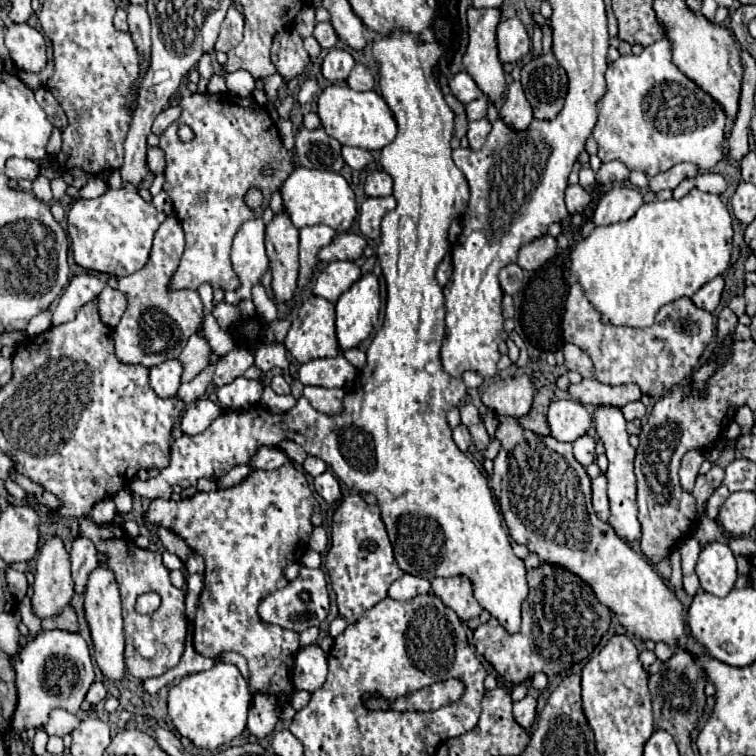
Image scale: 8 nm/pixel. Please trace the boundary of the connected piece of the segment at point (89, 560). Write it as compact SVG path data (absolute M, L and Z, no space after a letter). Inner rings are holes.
M76 537L72 551L70 551L70 561L72 561L72 579L74 579L74 591L78 595L84 593L86 583L88 583L88 573L96 569L98 557L96 557L96 547L90 539L86 537Z

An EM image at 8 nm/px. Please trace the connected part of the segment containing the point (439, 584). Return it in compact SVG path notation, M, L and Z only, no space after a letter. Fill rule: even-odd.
M448 577L434 579L432 593L444 601L462 621L478 617L482 613L480 603L474 599L472 583L466 577Z

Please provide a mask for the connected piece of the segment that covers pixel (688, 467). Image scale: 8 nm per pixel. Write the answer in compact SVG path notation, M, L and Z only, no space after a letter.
M690 449L684 455L684 461L680 465L680 483L682 483L682 489L692 491L702 461L704 461L704 451L700 451L700 449Z

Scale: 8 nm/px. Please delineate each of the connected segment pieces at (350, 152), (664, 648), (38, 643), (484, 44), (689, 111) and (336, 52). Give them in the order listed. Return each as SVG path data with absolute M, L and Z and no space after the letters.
M342 147L342 157L356 171L364 171L374 161L370 151L358 149L358 147Z
M656 643L656 657L660 659L660 661L668 661L672 655L674 655L674 651L676 651L678 647L676 645L668 645L668 643Z
M60 629L38 633L36 639L20 651L14 669L18 701L12 713L12 729L16 729L18 735L28 727L38 729L44 725L52 709L78 713L88 687L94 683L94 665L86 641L80 633Z
M468 9L468 47L464 53L464 69L466 73L476 81L478 89L486 95L488 103L496 103L504 89L506 89L506 79L504 79L504 69L498 59L498 49L496 49L496 27L500 21L500 9Z
M664 37L648 45L640 55L630 53L608 63L606 93L598 101L598 123L592 129L592 137L598 143L598 157L602 163L618 159L630 171L642 171L648 177L654 177L682 161L690 161L700 169L712 169L722 159L724 125L726 113L722 107L670 61L670 41Z
M330 49L322 61L322 75L330 83L342 83L348 79L348 73L354 67L354 57L346 49Z

